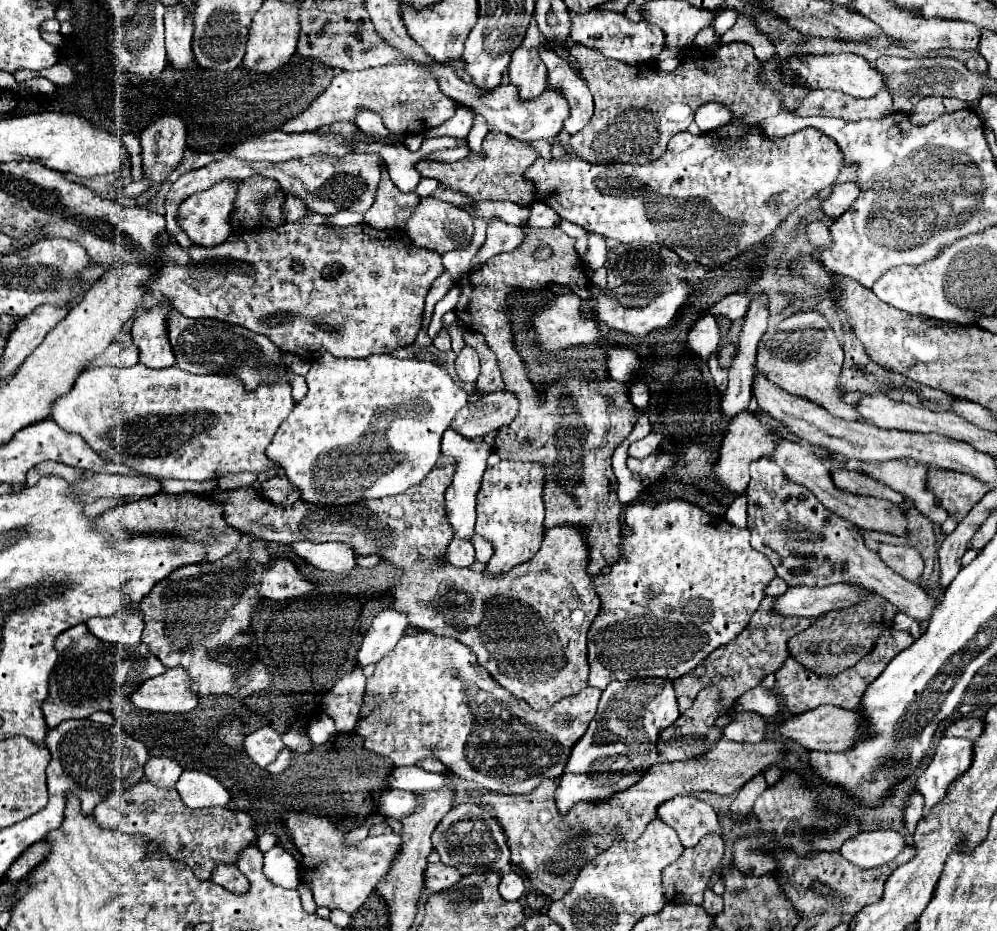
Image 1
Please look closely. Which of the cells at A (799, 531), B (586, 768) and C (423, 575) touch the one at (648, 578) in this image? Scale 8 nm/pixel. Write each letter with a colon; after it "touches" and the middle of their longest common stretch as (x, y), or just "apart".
A: touches (761, 552)
B: touches (638, 679)
C: touches (589, 628)

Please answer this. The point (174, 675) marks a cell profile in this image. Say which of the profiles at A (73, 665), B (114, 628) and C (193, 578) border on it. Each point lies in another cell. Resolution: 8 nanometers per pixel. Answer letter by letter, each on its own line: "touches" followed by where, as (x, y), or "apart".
A: touches (146, 680)
B: apart
C: touches (189, 677)

